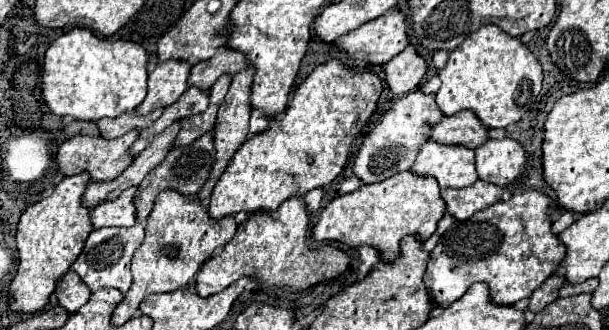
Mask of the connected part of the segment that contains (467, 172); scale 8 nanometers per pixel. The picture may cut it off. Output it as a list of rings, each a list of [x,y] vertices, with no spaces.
[[[428,141],[414,161],[414,173],[436,177],[440,187],[468,187],[478,181],[474,167],[476,153],[464,145],[444,145]]]

